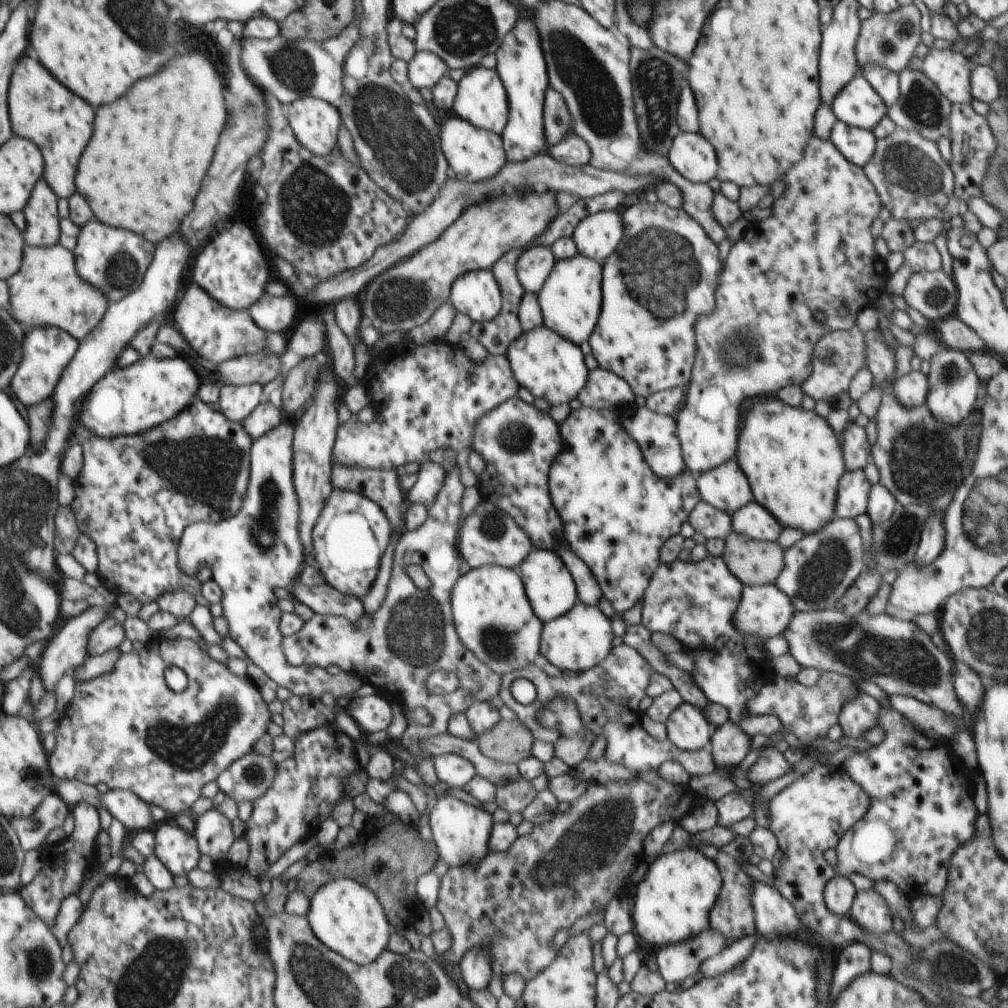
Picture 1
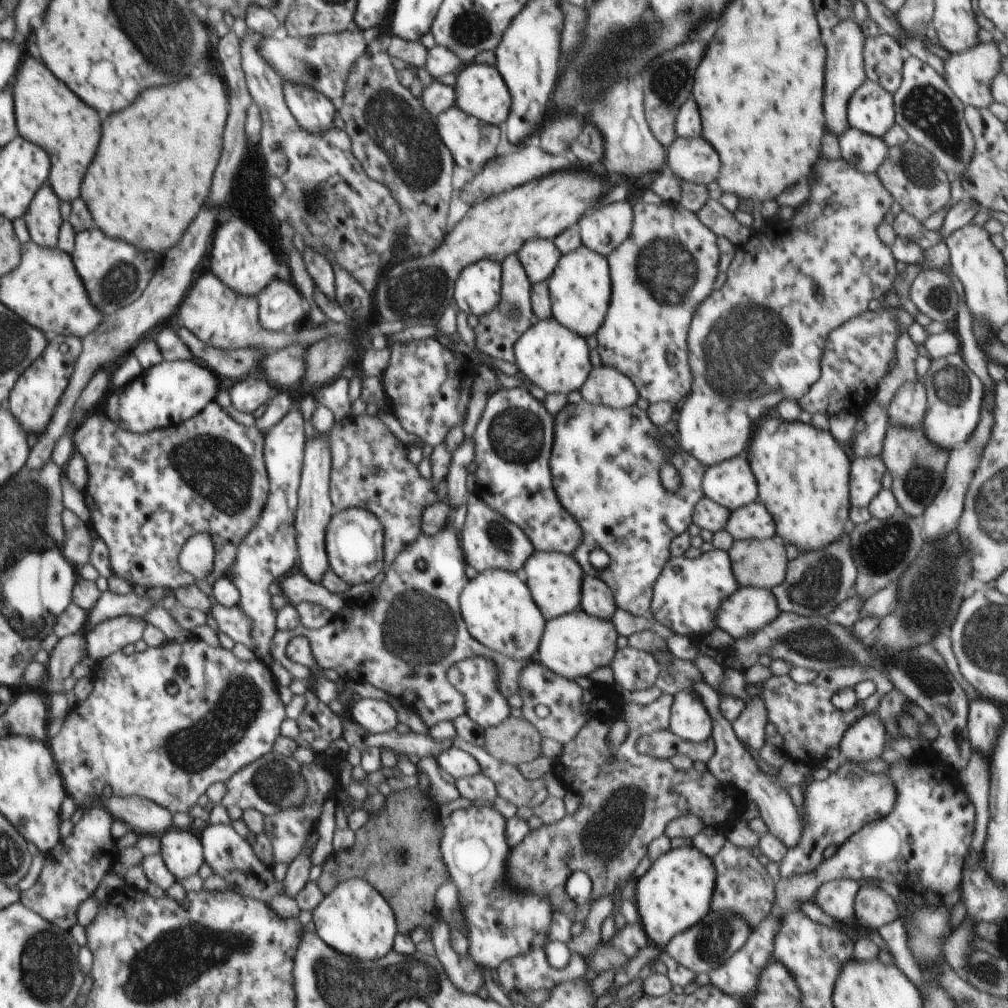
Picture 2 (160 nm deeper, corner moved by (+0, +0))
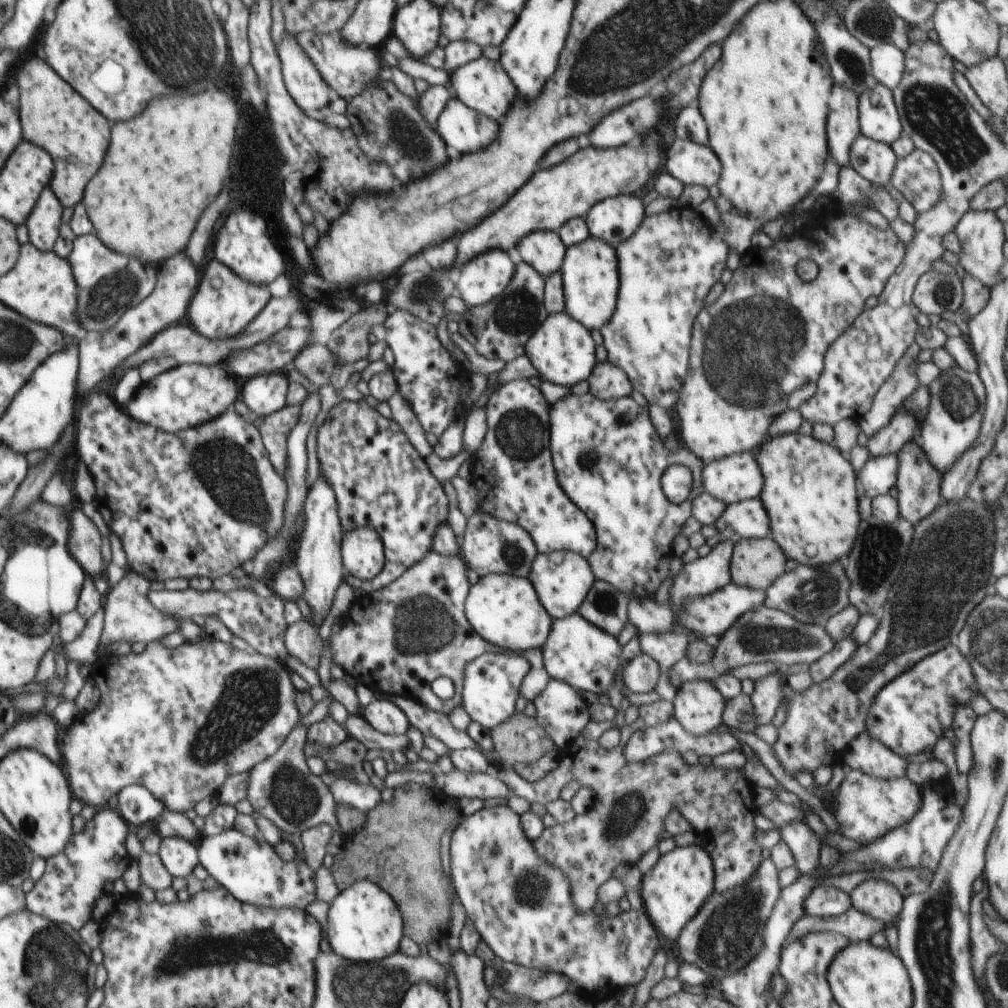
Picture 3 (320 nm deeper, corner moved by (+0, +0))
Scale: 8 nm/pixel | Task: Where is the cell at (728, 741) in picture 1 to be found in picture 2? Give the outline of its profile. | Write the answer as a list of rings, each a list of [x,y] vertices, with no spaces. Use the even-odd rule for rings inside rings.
[[[754,697],[745,704],[742,714],[732,722],[734,734],[747,750],[760,751],[765,747],[766,724],[768,724],[768,710],[762,698]]]

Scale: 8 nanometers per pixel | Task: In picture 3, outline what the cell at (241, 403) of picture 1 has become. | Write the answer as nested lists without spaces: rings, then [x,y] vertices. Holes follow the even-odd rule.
[[[270,373],[250,378],[242,390],[249,410],[267,417],[287,406],[289,381],[286,373]]]

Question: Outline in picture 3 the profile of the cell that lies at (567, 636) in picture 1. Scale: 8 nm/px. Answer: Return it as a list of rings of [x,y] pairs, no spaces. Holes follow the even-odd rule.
[[[578,612],[563,619],[553,619],[550,634],[541,651],[550,678],[565,682],[578,691],[585,690],[598,695],[608,694],[618,666],[624,664],[620,656],[622,646],[617,638],[594,626]]]

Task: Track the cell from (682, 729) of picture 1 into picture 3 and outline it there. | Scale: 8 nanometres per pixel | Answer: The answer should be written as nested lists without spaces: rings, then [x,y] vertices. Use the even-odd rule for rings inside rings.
[[[706,679],[682,683],[673,700],[673,716],[695,735],[705,735],[723,724],[725,698],[714,684]]]

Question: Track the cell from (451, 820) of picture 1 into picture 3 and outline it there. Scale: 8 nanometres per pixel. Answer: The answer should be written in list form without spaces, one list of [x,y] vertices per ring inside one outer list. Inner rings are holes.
[[[508,805],[484,807],[464,817],[452,830],[450,854],[451,884],[457,900],[463,904],[468,920],[475,924],[482,940],[506,965],[515,963],[528,969],[563,974],[570,982],[568,991],[592,1003],[620,995],[625,987],[637,986],[647,975],[663,940],[646,910],[631,908],[626,912],[620,911],[616,916],[608,916],[606,913],[596,915],[595,908],[587,911],[577,909],[573,903],[570,879],[535,849],[521,825],[521,815]]]

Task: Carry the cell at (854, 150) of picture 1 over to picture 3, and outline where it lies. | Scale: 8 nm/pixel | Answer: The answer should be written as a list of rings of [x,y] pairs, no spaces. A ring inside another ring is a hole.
[[[860,136],[850,149],[850,166],[875,185],[886,186],[890,182],[897,156],[886,143]]]

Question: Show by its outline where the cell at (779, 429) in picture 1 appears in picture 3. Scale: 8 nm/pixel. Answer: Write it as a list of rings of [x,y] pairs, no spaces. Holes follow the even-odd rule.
[[[794,433],[770,438],[754,454],[763,476],[763,487],[758,497],[770,517],[770,536],[786,558],[792,558],[807,567],[822,567],[848,556],[860,526],[859,494],[856,472],[838,448],[812,435]]]

